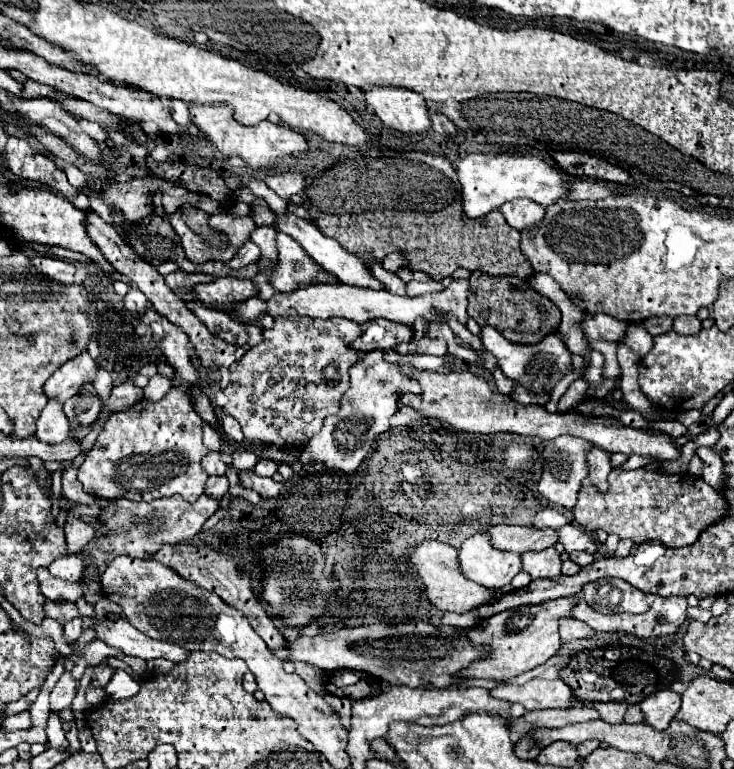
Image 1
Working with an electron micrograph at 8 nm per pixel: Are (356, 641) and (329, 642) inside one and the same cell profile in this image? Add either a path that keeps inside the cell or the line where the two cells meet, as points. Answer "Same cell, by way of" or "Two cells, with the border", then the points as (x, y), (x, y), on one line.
Same cell, by way of (343, 636)

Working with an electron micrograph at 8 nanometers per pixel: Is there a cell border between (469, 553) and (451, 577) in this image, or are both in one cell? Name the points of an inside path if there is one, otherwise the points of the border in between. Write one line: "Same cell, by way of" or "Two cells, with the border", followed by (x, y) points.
Two cells, with the border (458, 550), (458, 564), (461, 573), (467, 579), (487, 587), (488, 590), (499, 591)

